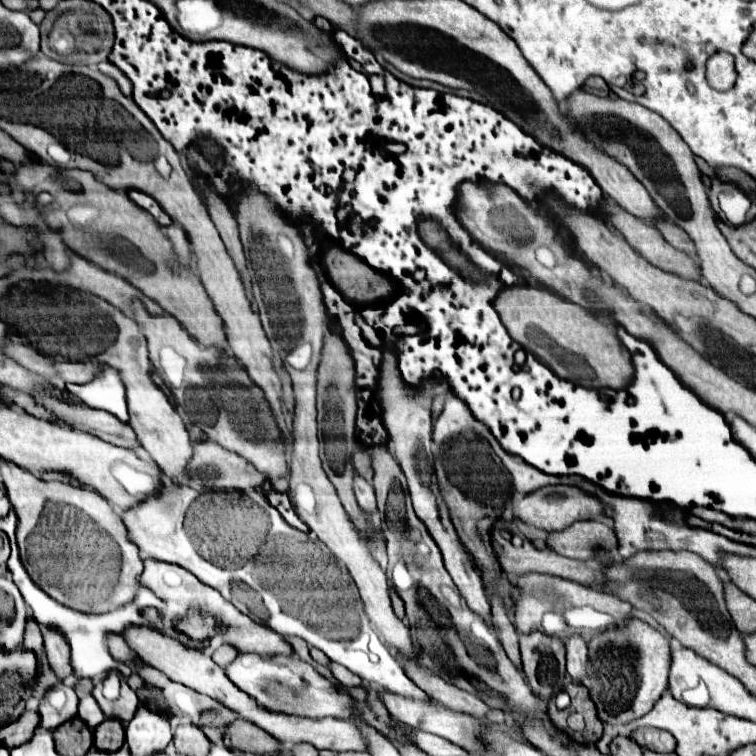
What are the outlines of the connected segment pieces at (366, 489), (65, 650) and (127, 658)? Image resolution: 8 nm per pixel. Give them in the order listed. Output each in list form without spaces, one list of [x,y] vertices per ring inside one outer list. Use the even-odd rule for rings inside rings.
[[[358,473],[354,475],[354,493],[356,493],[356,499],[358,499],[358,505],[364,509],[364,511],[376,511],[376,497],[374,497],[374,489],[372,485],[362,479]]]
[[[42,629],[44,635],[44,647],[46,647],[46,655],[48,655],[48,663],[50,667],[56,671],[56,675],[64,681],[68,677],[72,677],[72,667],[70,667],[70,645],[66,641],[66,637],[56,631],[56,629]]]
[[[108,633],[108,641],[106,641],[106,645],[108,645],[108,649],[110,649],[110,653],[112,653],[112,657],[114,657],[116,661],[130,663],[132,659],[138,659],[136,653],[134,653],[132,649],[128,649],[128,645],[126,645],[126,641],[124,641],[122,635]]]

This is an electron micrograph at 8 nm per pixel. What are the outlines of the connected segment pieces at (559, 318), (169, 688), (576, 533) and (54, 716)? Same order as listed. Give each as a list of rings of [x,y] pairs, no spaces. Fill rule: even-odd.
[[[514,285],[498,293],[494,299],[494,309],[498,311],[510,337],[520,343],[524,351],[554,369],[558,377],[590,389],[622,389],[632,379],[630,353],[616,337],[616,329],[590,315],[584,307],[572,305],[548,289]]]
[[[132,665],[134,667],[134,671],[144,679],[144,683],[146,683],[146,689],[142,691],[142,695],[140,695],[140,699],[148,705],[148,707],[152,707],[152,709],[158,709],[160,713],[164,713],[164,715],[180,715],[180,717],[188,717],[194,725],[198,725],[200,729],[206,729],[206,727],[210,727],[210,729],[218,729],[218,731],[222,731],[230,721],[234,721],[238,715],[234,713],[234,711],[230,711],[228,707],[224,707],[222,703],[218,703],[218,701],[214,701],[214,699],[210,699],[210,697],[206,697],[206,695],[202,695],[202,693],[196,693],[196,691],[192,691],[192,689],[188,689],[188,687],[184,687],[184,685],[178,685],[178,683],[174,683],[174,681],[170,681],[164,673],[160,673],[158,669],[152,669],[152,667],[148,667],[148,665]]]
[[[576,521],[562,531],[552,531],[546,539],[548,547],[564,557],[586,561],[586,549],[600,541],[604,551],[618,549],[618,537],[608,523],[602,521]]]
[[[62,681],[48,689],[40,701],[40,727],[44,729],[56,729],[64,721],[70,721],[76,715],[78,709],[78,695],[72,687],[64,685]]]

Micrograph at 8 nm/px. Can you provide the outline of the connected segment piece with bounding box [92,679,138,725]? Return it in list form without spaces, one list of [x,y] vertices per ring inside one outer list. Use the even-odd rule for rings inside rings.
[[[122,679],[122,691],[120,691],[120,697],[118,697],[116,701],[104,699],[104,695],[102,695],[102,683],[96,683],[96,685],[94,685],[92,695],[96,697],[100,709],[104,711],[104,715],[106,715],[108,719],[120,719],[120,721],[126,725],[126,723],[134,717],[134,713],[136,713],[138,697],[136,697],[136,693],[128,687],[126,679]]]

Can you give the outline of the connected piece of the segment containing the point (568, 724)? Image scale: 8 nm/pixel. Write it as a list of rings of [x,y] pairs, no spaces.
[[[574,681],[568,683],[564,689],[570,693],[572,703],[568,709],[560,711],[554,701],[550,701],[548,715],[552,723],[558,729],[566,731],[574,743],[596,743],[602,735],[602,721],[598,719],[590,691],[582,683],[576,685]]]

